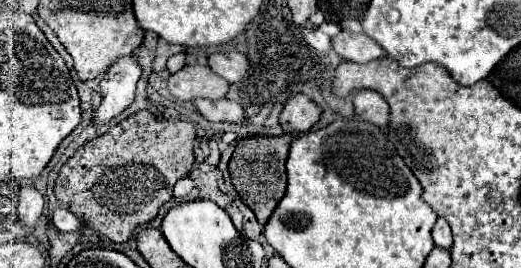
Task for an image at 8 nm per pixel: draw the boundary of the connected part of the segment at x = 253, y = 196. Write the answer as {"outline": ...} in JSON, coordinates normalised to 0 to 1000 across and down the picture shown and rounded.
{"outline":[[[489,504],[463,519],[451,541],[447,586],[440,601],[440,653],[451,713],[459,720],[463,750],[489,795],[493,825],[509,840],[528,787],[532,757],[543,743],[551,705],[551,653],[547,653],[547,601],[555,578],[555,541],[562,504],[536,504],[536,511],[509,511]]]}

